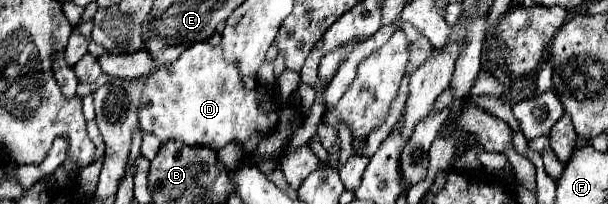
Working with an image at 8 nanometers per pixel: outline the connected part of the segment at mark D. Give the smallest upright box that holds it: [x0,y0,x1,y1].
[138,41,292,163]

